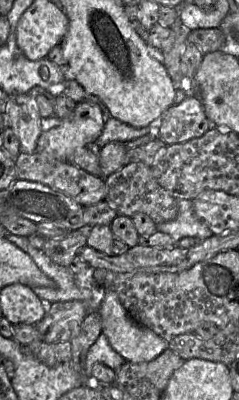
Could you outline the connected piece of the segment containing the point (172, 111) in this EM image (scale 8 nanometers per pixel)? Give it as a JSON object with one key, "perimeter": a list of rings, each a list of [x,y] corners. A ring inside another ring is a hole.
{"perimeter":[[[198,95],[188,96],[169,107],[155,124],[155,135],[166,145],[203,136],[214,125],[207,118]]]}

